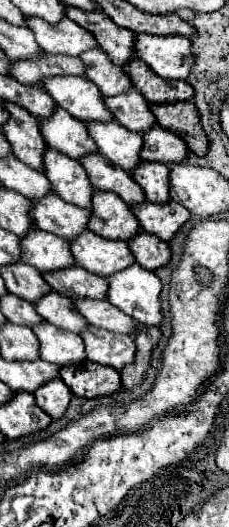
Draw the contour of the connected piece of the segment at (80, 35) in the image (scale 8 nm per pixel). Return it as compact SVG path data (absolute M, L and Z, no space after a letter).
M27 18L27 26L33 30L37 44L47 54L63 56L81 56L89 48L99 48L93 34L69 18L63 18L59 24L47 24L41 18Z

